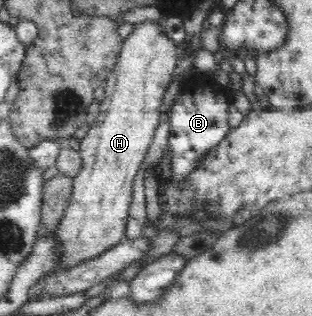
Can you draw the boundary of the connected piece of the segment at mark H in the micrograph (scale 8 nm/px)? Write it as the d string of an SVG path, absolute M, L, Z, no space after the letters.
M147 20L133 25L132 32L122 43L114 70L109 71L109 78L104 82L105 97L99 103L100 111L95 125L89 129L86 137L75 142L83 159L83 169L73 179L70 201L57 229L57 263L54 263L54 272L66 271L69 267L97 259L126 238L126 223L133 199L132 183L152 145L154 131L160 123L158 111L162 105L162 97L171 83L172 71L178 60L176 43L161 31L159 22L160 20Z

